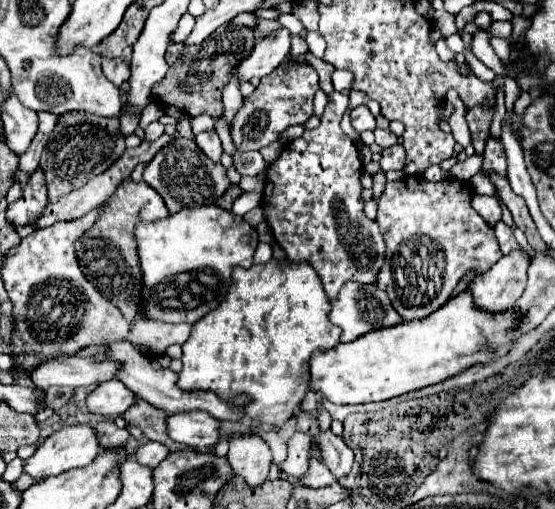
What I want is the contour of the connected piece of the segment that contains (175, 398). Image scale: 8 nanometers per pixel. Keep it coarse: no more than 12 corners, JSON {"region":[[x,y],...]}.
{"region":[[129,342],[107,344],[125,362],[117,378],[137,398],[167,410],[205,410],[241,420],[213,392],[185,392],[177,374]]}

